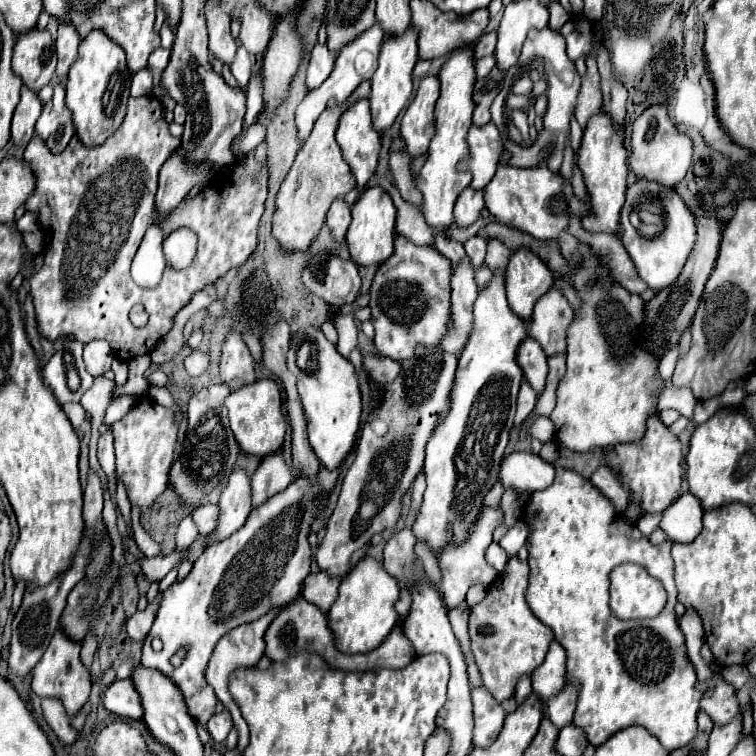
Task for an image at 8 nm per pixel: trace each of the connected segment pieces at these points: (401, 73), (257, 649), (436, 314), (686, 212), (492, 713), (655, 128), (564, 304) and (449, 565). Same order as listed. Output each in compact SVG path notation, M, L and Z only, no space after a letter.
M410 29L406 31L406 35L400 35L398 39L390 39L386 43L382 43L382 51L380 51L380 65L376 69L376 73L372 75L372 93L370 93L370 105L372 105L372 123L374 129L378 133L386 131L392 127L392 123L396 121L396 117L400 115L400 111L408 105L410 95L414 91L414 83L412 83L412 69L418 61L418 31Z
M270 611L270 615L264 615L262 619L256 619L254 623L248 623L248 625L242 625L242 627L236 627L230 635L222 637L222 643L218 643L218 647L214 649L214 655L208 663L208 669L206 669L206 679L208 679L208 685L214 689L218 701L232 713L232 719L234 719L234 725L238 727L240 731L240 739L238 739L238 747L240 751L246 749L248 745L248 725L240 713L240 707L236 705L236 701L232 699L230 691L228 691L228 679L230 675L236 671L236 669L244 669L244 667L256 667L256 663L262 659L264 655L264 633L266 633L266 627L270 625L270 619L274 619L274 615L278 615L278 611Z
M404 235L394 237L394 253L378 267L370 287L376 353L390 359L414 355L416 345L440 345L450 315L450 261L430 245L414 245Z
M636 183L636 185L632 185L632 187L628 189L628 199L626 199L626 205L624 205L622 217L620 217L622 243L624 243L626 251L630 253L630 257L632 257L632 261L634 261L634 265L636 265L636 271L638 271L640 279L644 279L652 291L662 291L664 287L672 285L672 283L678 279L678 275L680 275L680 271L682 271L682 267L684 267L684 263L686 263L686 259L688 259L688 255L690 255L690 251L692 251L692 247L694 247L694 241L696 241L694 215L690 213L690 209L686 207L686 203L678 197L678 193L676 193L674 189L660 189L660 201L662 201L662 207L664 207L664 211L666 211L664 231L662 231L660 237L646 239L646 237L642 237L642 235L632 227L632 223L630 223L630 219L628 219L632 207L634 207L634 203L636 203L638 197L640 197L640 193L642 193L642 185L640 185L640 183Z
M486 687L472 689L474 703L474 747L488 747L500 735L506 711Z
M652 105L634 121L630 147L632 151L630 151L628 161L636 177L658 181L664 187L674 187L676 183L680 183L688 167L692 165L692 141L686 135L676 131L664 105Z
M550 289L542 299L538 299L532 315L530 337L534 337L546 355L566 353L566 329L574 321L574 309L568 299L558 291Z
M484 507L482 509L482 515L478 517L478 523L474 523L474 531L470 533L470 537L466 539L466 543L454 547L454 545L448 545L444 551L438 553L438 565L440 565L440 571L442 571L442 579L440 579L440 591L444 595L444 601L446 601L446 607L454 609L458 607L464 599L466 599L466 593L468 589L474 585L474 583L484 583L486 587L496 579L498 571L494 567L490 567L484 559L484 551L486 547L492 543L492 531L496 525L500 525L504 521L504 513L502 511L494 511L490 507Z

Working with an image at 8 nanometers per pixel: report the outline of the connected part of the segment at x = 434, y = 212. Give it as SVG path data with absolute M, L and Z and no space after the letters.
M470 49L464 53L450 55L440 71L442 93L434 111L434 139L428 149L428 157L420 175L416 177L416 189L422 193L422 213L432 229L442 229L454 223L454 203L458 195L470 185L470 173L456 169L458 161L466 157L466 131L472 125L472 85L474 85L474 55Z

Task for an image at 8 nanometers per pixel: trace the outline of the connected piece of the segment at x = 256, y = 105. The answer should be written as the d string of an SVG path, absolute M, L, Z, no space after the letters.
M256 75L248 81L246 87L246 115L244 115L244 131L256 123L262 111L262 77Z

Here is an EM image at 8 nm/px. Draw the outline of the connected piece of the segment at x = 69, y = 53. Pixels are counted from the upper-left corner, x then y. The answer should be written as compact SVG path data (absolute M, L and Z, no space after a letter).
M60 23L58 37L56 37L56 55L58 55L56 81L60 81L60 83L66 81L68 71L78 57L78 45L80 45L78 31L74 31L74 27L70 27L66 23Z

